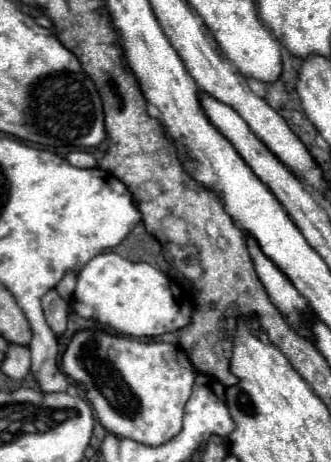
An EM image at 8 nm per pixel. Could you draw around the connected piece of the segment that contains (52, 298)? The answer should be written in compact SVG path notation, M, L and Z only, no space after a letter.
M49 290L41 302L43 302L43 312L45 312L49 328L55 332L57 338L61 338L67 328L67 306L69 304L61 300L61 296L55 290Z

